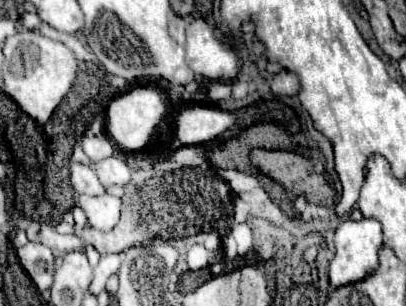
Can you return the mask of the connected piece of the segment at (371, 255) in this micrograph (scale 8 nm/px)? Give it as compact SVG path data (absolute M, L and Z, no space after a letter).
M362 217L360 221L342 221L334 233L334 245L336 245L336 255L330 261L328 267L328 277L332 289L348 283L356 283L364 279L372 269L378 265L378 247L382 245L382 225L378 219L372 217Z

